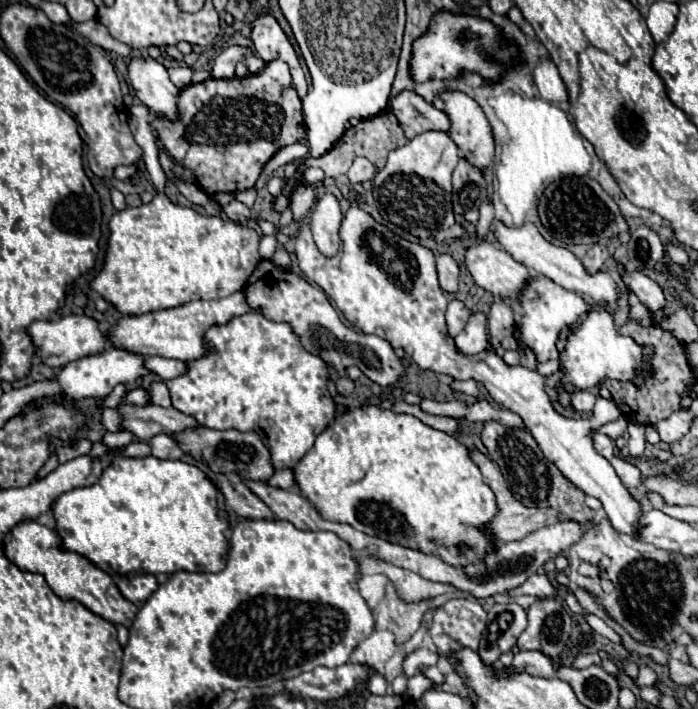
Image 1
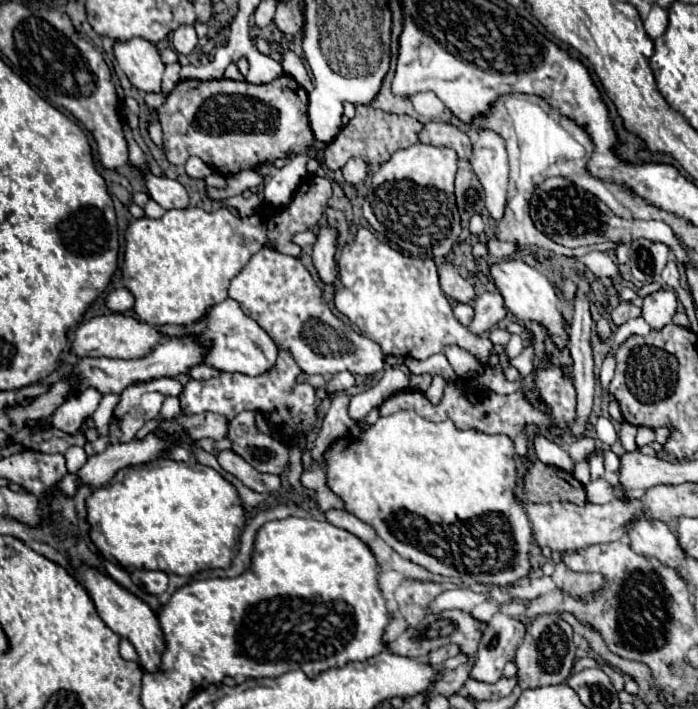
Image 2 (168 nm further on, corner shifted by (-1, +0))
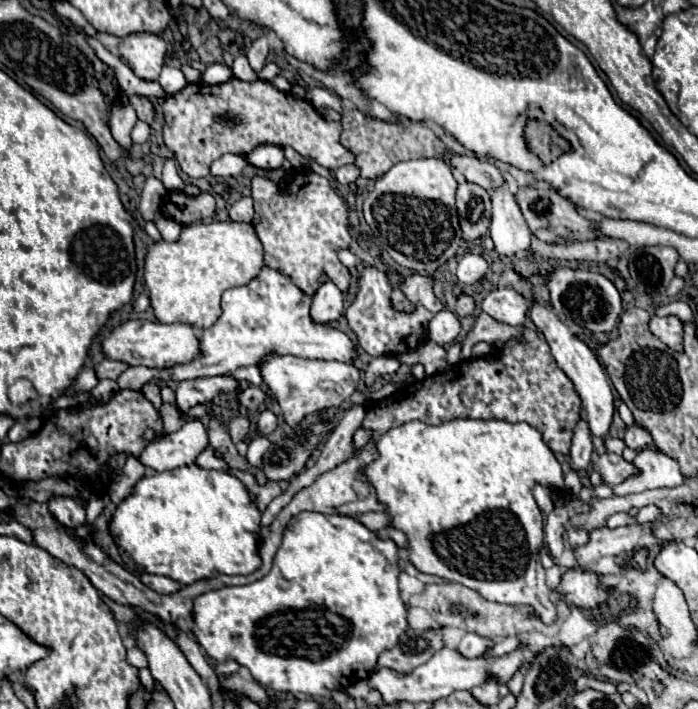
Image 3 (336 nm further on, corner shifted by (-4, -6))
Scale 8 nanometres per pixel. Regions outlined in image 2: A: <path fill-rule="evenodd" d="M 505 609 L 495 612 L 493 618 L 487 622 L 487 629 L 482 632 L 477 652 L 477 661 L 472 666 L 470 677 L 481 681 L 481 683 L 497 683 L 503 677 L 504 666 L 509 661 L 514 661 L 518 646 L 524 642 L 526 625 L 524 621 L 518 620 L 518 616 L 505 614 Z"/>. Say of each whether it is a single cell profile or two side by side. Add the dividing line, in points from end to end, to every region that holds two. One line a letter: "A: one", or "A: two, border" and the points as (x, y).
A: one

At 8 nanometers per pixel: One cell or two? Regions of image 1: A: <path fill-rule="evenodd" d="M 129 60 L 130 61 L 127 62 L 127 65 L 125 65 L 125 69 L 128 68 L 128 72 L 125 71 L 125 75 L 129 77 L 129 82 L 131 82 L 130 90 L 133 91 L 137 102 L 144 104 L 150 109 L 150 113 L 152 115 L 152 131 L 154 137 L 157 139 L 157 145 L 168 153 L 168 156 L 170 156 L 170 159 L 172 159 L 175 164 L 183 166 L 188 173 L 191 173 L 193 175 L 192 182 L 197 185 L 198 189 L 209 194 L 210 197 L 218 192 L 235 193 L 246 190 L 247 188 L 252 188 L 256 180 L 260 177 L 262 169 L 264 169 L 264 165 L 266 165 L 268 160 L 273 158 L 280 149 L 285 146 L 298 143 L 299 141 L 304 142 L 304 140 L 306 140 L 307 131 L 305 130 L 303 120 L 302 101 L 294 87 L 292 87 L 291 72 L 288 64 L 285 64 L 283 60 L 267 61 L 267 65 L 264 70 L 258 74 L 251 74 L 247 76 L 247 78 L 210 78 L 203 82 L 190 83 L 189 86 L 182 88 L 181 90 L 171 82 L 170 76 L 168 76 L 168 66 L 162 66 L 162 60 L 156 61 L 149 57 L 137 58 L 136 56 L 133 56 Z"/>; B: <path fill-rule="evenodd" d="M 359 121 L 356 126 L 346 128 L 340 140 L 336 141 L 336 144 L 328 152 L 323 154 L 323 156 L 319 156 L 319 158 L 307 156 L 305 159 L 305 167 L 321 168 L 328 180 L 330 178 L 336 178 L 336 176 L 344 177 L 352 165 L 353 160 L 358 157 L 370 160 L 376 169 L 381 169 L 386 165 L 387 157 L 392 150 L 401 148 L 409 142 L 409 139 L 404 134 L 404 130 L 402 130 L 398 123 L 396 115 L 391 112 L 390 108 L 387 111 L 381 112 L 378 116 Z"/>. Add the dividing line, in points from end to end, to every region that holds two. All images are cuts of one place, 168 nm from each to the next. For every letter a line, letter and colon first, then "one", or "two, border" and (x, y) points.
A: two, border (180, 90), (176, 96), (175, 106), (177, 115), (174, 120), (163, 115), (152, 116)
B: one

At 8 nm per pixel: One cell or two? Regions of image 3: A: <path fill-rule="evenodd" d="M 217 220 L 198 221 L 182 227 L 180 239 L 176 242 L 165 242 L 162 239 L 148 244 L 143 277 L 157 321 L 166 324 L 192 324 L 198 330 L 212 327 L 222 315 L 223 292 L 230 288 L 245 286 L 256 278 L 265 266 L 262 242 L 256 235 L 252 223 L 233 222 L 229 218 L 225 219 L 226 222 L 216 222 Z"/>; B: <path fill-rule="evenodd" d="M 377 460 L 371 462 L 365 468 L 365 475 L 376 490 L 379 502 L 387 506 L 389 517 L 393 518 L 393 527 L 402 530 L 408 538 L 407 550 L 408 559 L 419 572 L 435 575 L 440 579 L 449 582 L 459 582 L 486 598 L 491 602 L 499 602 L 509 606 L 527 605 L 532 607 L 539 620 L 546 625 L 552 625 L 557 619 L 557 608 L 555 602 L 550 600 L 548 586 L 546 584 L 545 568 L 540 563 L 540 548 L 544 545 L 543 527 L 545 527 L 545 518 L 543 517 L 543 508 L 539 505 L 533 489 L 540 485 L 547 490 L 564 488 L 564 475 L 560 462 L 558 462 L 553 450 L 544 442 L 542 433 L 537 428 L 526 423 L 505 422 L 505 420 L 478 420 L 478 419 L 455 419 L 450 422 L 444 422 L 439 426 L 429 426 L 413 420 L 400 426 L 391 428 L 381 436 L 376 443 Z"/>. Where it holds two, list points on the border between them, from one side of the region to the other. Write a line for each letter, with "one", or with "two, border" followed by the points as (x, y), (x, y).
A: one
B: one

